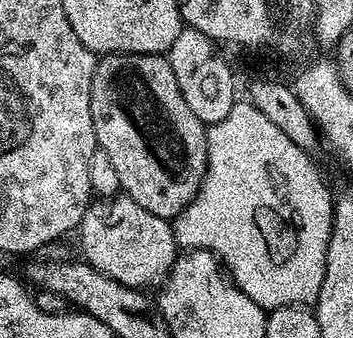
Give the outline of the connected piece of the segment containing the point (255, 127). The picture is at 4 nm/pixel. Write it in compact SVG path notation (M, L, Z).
M238 99L232 107L232 111L228 112L222 122L216 122L207 128L206 150L208 151L206 177L202 180L200 191L194 198L194 202L183 213L173 218L172 228L175 241L186 251L208 249L216 254L226 272L230 274L230 280L237 285L240 291L244 291L244 295L248 295L248 299L252 299L252 303L256 303L261 309L269 311L285 305L313 306L320 295L320 287L324 283L324 275L326 274L328 243L334 226L335 198L330 197L330 189L326 186L326 181L322 178L317 163L310 158L311 154L305 149L296 147L296 143L292 143L292 139L288 139L288 135L284 135L284 131L280 131L280 127L276 127L276 123L272 123L272 119L268 119L268 115L264 115L264 111L260 111L246 99Z

